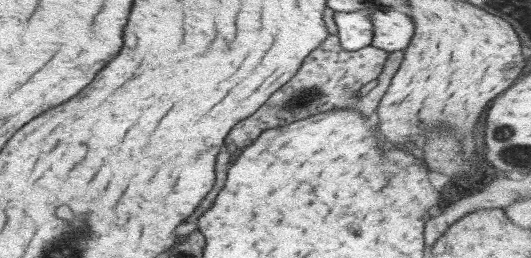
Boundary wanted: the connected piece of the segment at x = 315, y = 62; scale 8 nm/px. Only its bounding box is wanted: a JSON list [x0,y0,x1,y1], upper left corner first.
[224,34,387,153]

